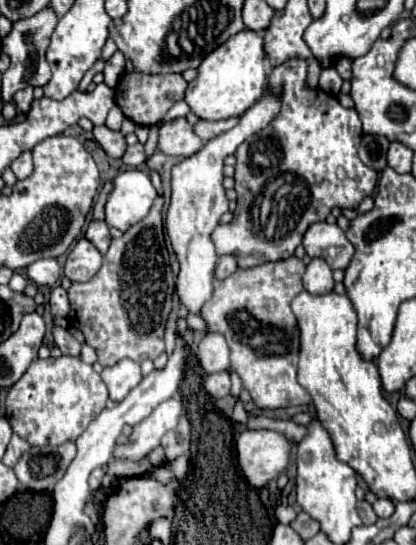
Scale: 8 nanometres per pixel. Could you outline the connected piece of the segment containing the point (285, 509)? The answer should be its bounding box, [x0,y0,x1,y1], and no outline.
[275,506,297,524]

